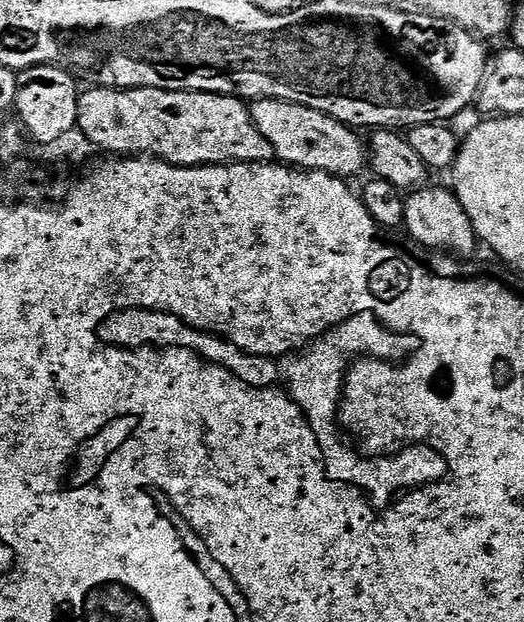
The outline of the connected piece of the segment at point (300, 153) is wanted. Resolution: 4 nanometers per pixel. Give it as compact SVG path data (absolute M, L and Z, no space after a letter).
M258 99L250 106L249 112L259 133L271 141L273 154L282 164L302 171L322 171L346 181L352 180L352 175L359 174L361 170L366 170L366 146L363 139L357 136L360 134L348 123L332 119L327 113L319 113L319 109L286 99Z

